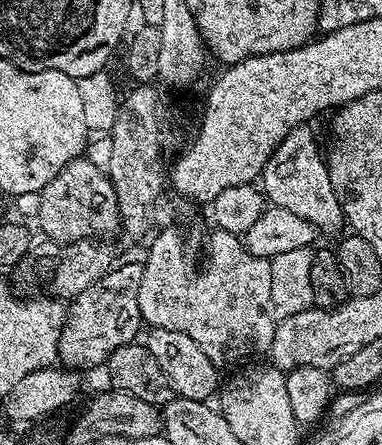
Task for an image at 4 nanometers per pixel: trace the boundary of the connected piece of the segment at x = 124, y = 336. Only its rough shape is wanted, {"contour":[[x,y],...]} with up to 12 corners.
{"contour":[[116,264],[69,305],[59,361],[106,366],[144,324],[144,266]]}

